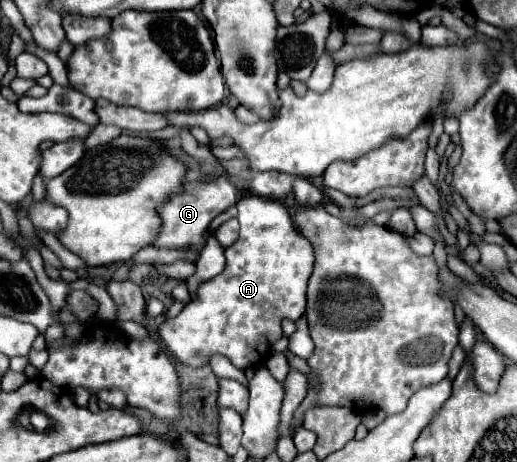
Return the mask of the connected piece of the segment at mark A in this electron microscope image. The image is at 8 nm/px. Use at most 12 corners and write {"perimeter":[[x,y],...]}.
{"perimeter":[[236,207],[224,271],[158,329],[190,367],[266,363],[314,249],[286,207]]}

